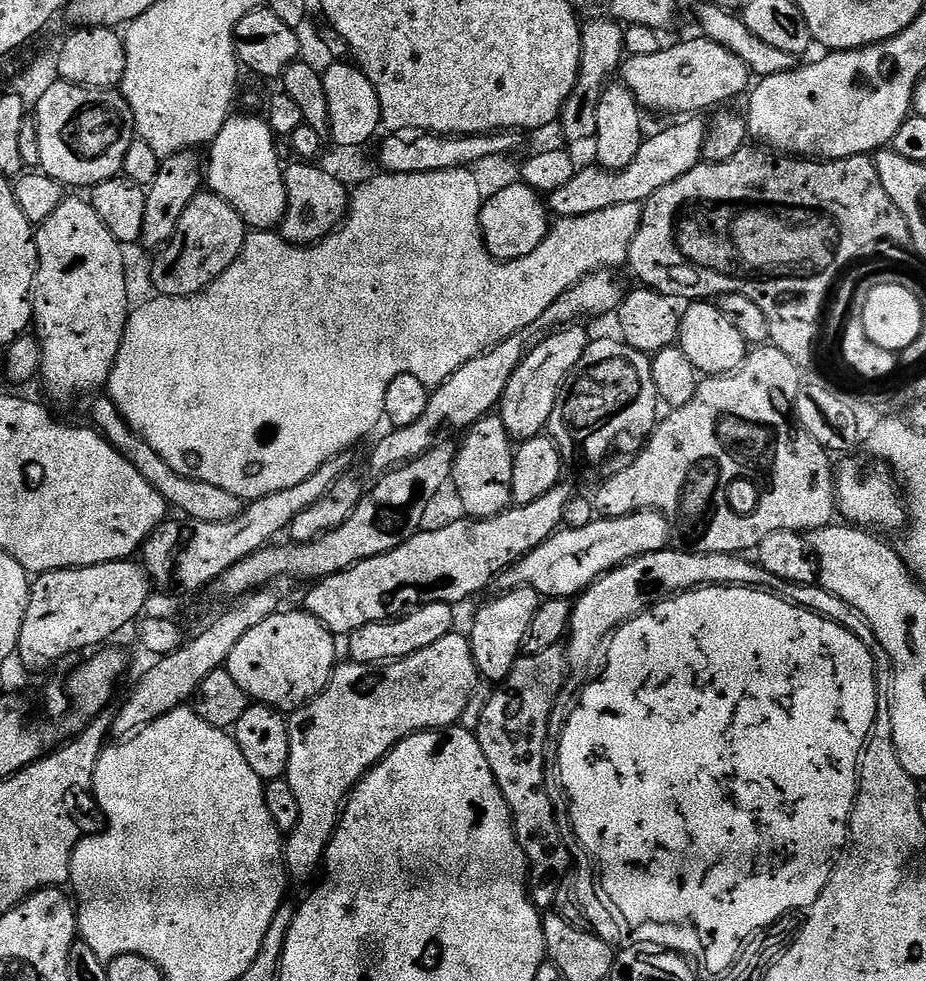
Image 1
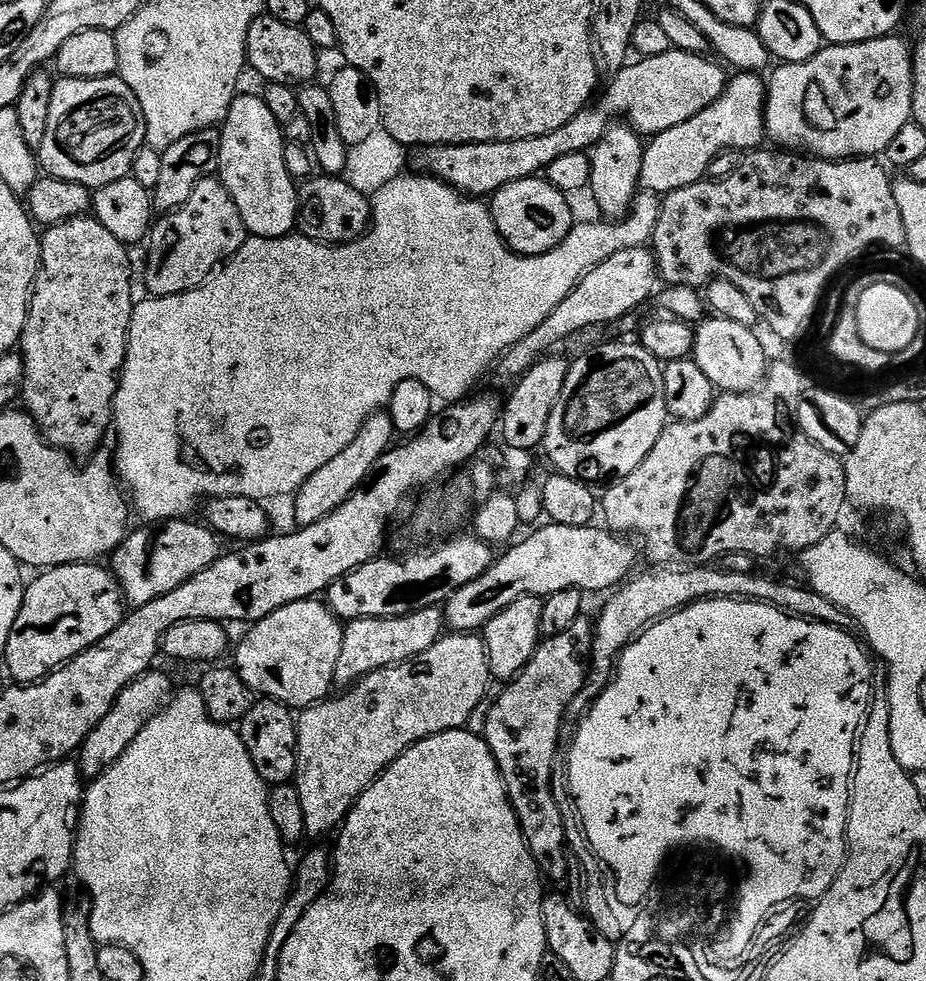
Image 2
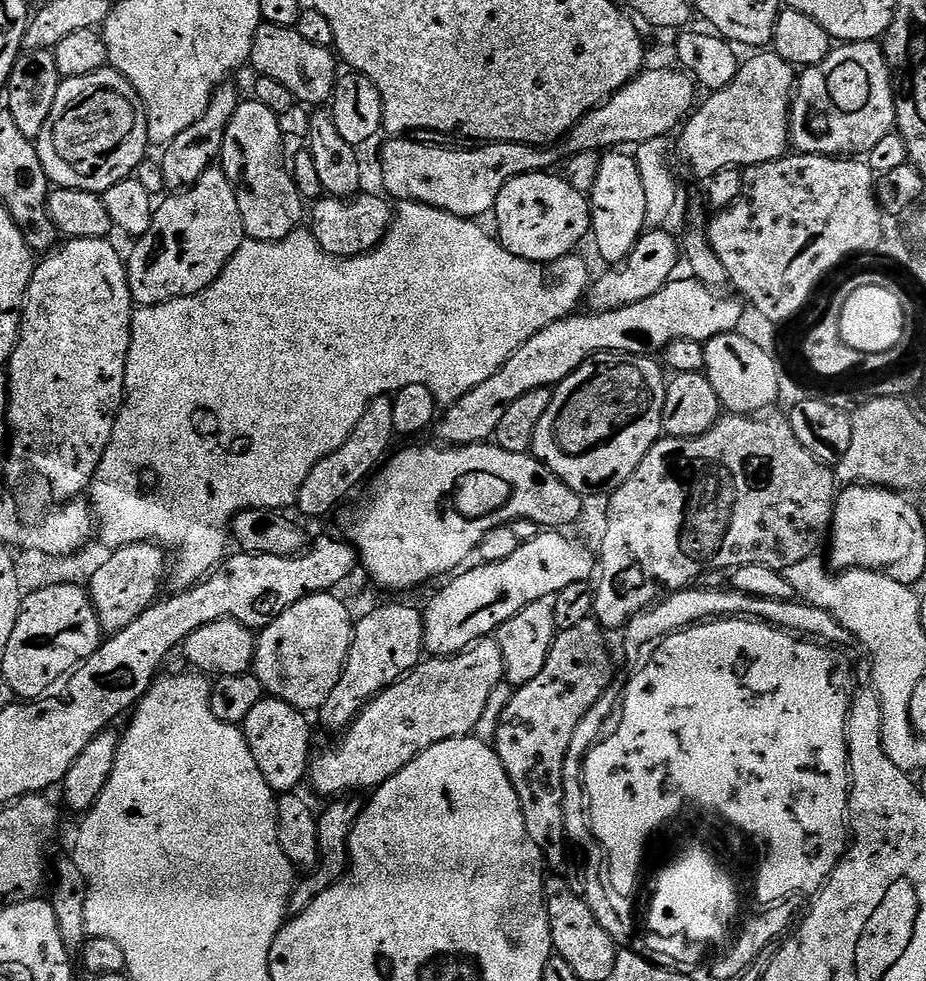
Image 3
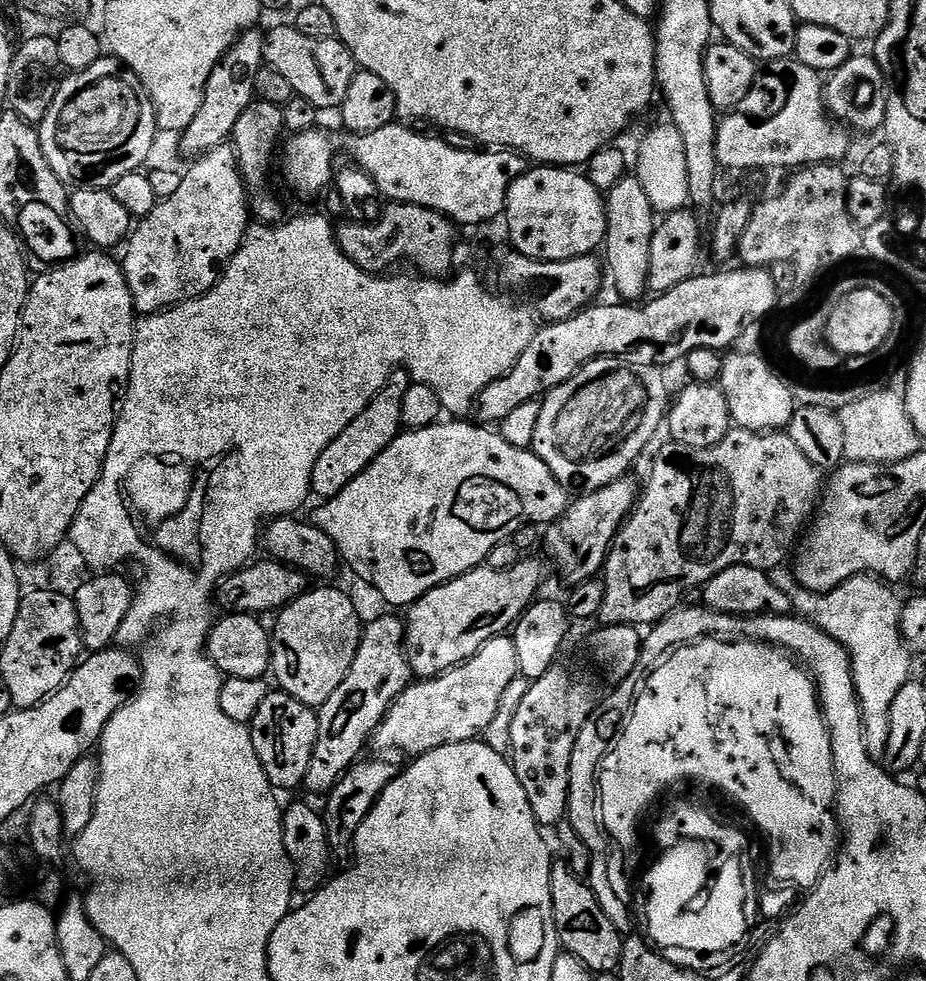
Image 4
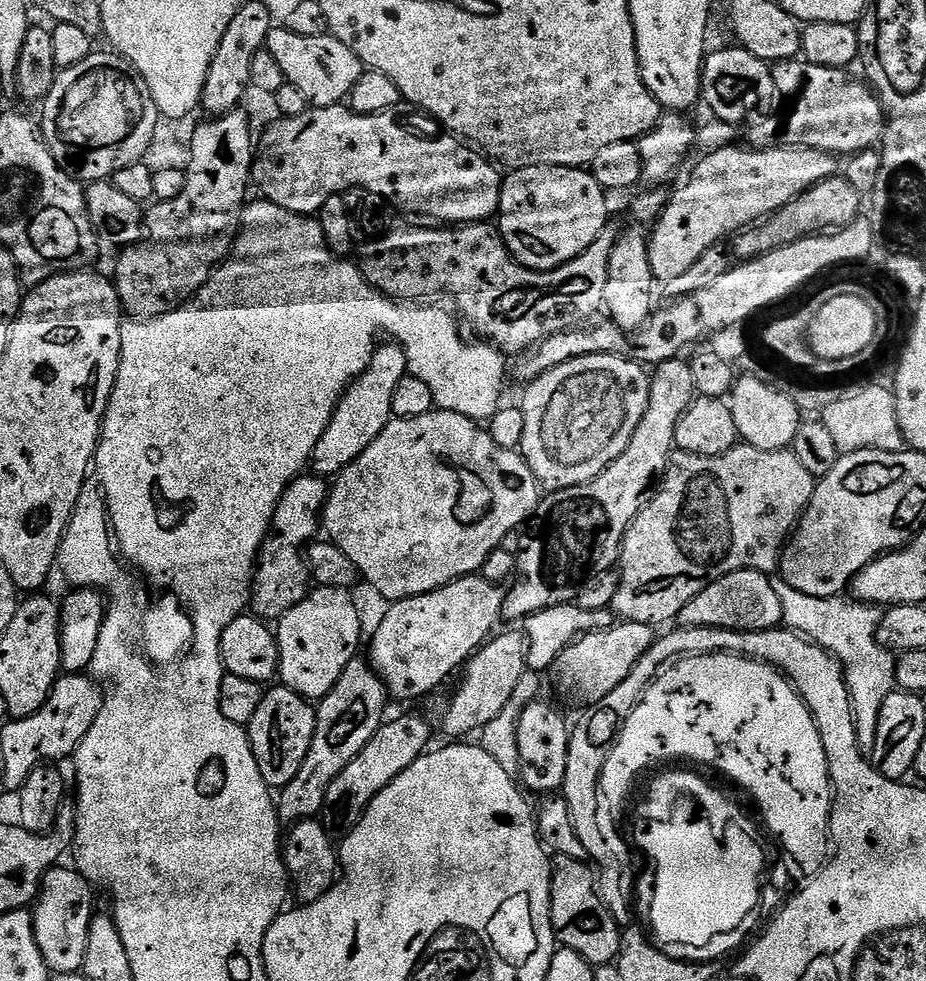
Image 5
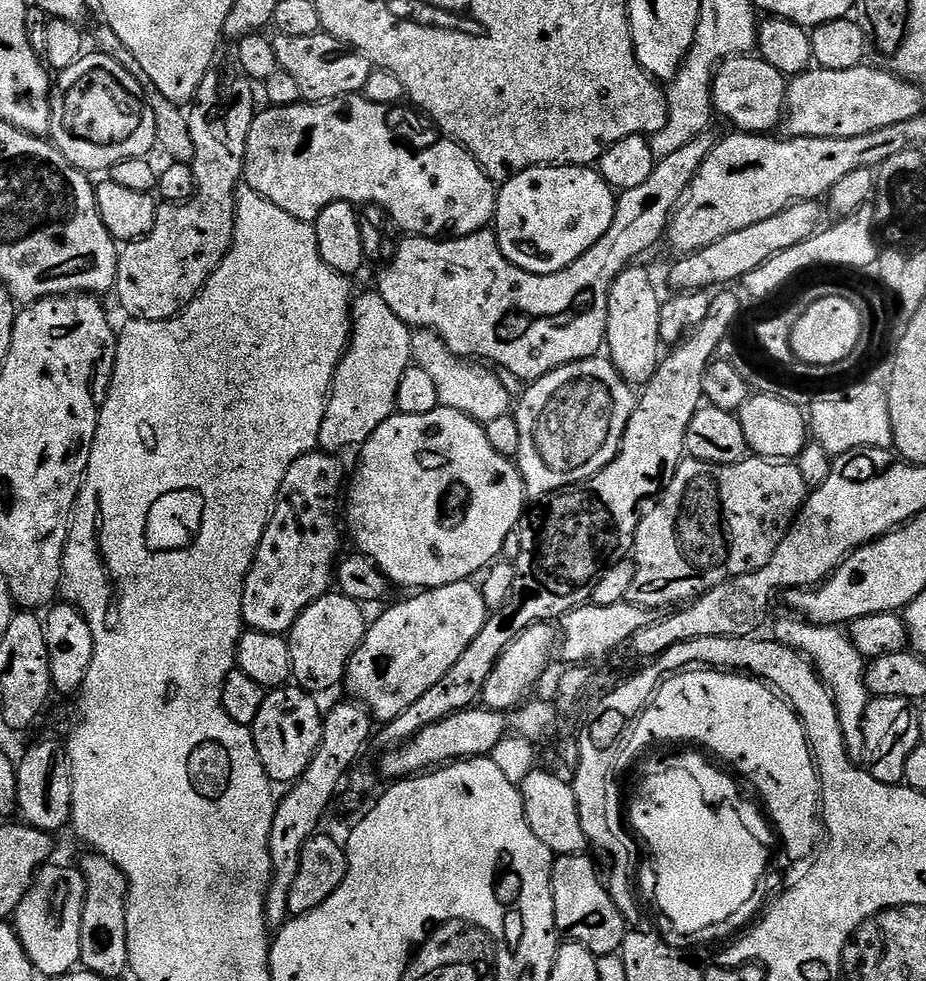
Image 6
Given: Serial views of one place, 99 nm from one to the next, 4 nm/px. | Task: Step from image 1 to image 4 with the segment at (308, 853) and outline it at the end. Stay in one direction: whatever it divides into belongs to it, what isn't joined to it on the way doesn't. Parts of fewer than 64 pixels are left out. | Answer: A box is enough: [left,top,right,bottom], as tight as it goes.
[370,634,512,758]

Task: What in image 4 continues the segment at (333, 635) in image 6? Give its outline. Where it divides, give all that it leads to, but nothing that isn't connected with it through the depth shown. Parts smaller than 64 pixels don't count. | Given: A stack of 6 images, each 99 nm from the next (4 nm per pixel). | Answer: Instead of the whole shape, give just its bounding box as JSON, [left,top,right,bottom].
[270,588,362,706]

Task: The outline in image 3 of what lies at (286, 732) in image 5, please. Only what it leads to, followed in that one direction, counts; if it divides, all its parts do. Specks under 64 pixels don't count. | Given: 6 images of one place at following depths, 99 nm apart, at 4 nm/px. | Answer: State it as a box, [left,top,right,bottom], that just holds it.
[242,698,313,794]

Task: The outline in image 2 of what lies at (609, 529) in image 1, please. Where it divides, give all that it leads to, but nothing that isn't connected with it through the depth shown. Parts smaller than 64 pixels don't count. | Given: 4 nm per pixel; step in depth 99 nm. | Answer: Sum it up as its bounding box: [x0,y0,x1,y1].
[446,522,634,634]

